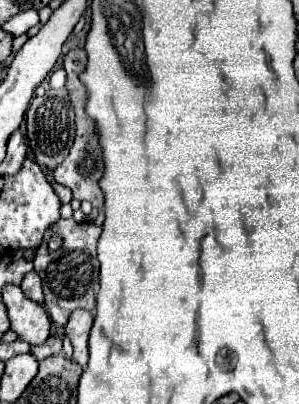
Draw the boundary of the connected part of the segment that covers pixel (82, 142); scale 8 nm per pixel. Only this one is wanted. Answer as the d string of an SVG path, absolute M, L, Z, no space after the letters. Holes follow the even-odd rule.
M69 50L69 54L63 60L63 68L67 70L67 90L71 94L71 104L75 110L75 124L77 124L77 134L75 134L75 142L73 148L69 152L69 156L53 170L53 180L71 188L73 190L73 198L75 200L89 200L95 208L103 208L103 192L99 188L99 180L103 176L103 152L99 146L99 134L95 128L95 122L85 114L85 104L87 104L87 88L85 84L79 80L79 74L85 70L87 66L87 52L85 50ZM77 56L79 56L79 66L77 66Z

